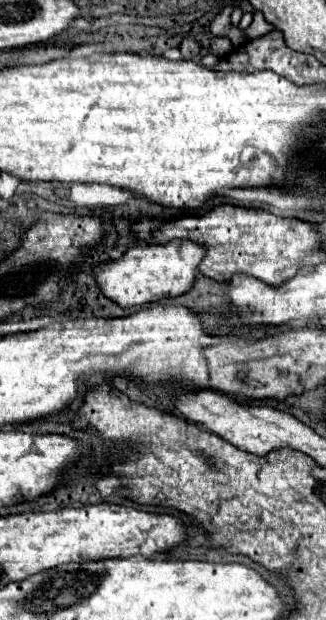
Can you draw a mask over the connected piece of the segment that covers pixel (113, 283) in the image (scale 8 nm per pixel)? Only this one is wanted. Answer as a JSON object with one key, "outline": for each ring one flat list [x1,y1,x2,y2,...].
{"outline":[[173,240,165,246,133,246,123,254,121,260,97,266,95,276,103,294,119,306,145,306,169,296,181,296,189,292,195,284,195,276,203,256,205,246,191,240]]}

